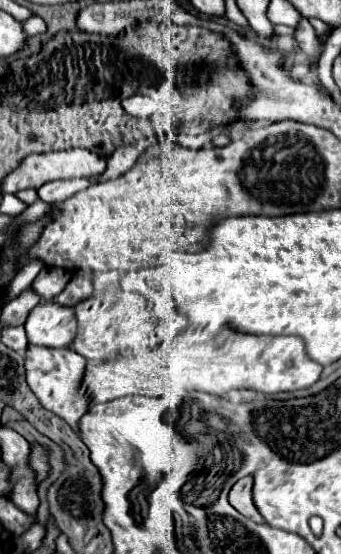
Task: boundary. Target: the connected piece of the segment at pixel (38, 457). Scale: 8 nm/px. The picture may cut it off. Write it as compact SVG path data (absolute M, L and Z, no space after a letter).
M33 445L31 447L31 467L35 469L35 475L37 475L37 481L41 481L47 471L49 471L49 465L47 465L47 451L43 447L37 447Z

